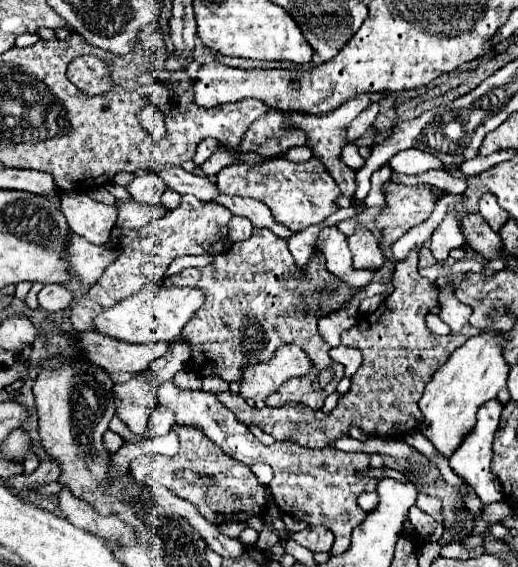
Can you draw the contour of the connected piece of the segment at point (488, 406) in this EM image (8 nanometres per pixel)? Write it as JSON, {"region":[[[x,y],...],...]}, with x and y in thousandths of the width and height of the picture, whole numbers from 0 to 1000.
{"region":[[[942,705],[938,713],[927,716],[923,723],[923,737],[919,737],[919,751],[911,758],[911,765],[903,765],[903,776],[892,780],[892,787],[884,787],[884,797],[873,801],[869,815],[873,825],[888,825],[888,843],[907,850],[923,871],[923,878],[942,889],[942,885],[958,885],[969,882],[969,857],[965,850],[954,843],[954,836],[946,836],[946,815],[950,815],[950,780],[954,780],[954,762],[961,755],[961,737],[965,737],[965,709],[961,705]]]}

